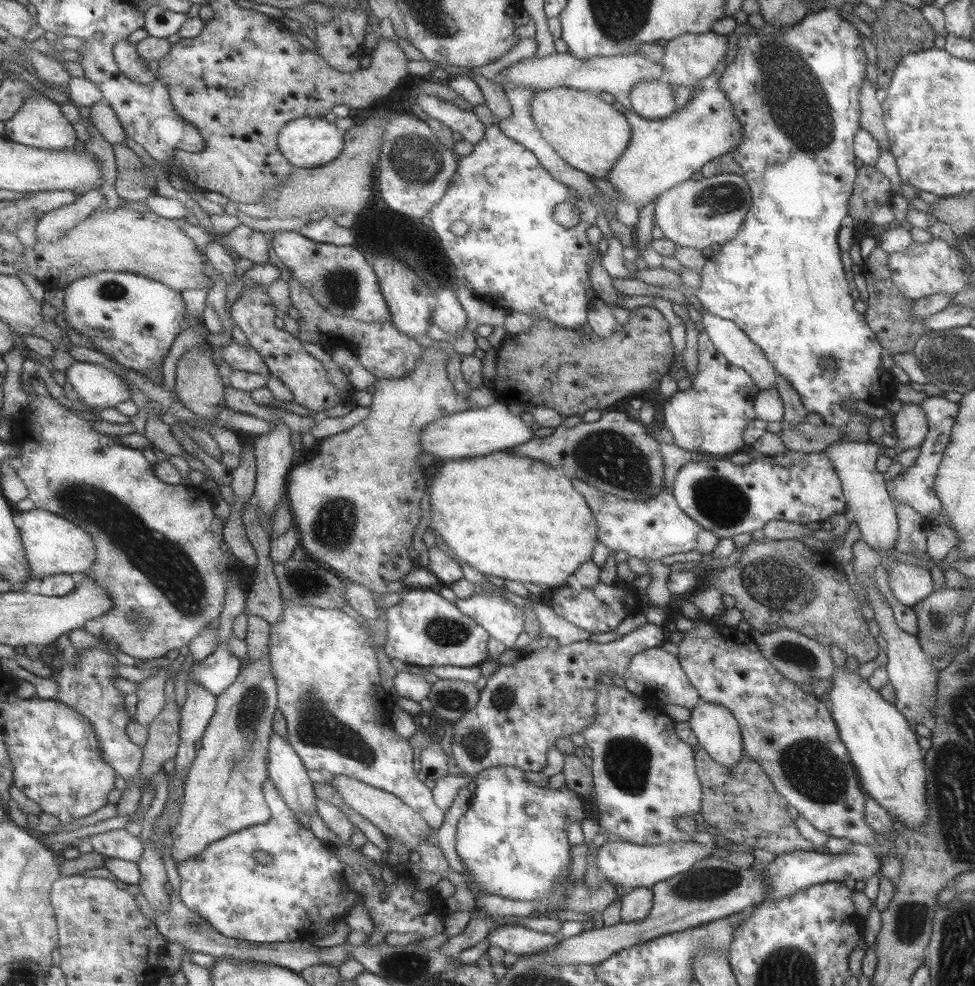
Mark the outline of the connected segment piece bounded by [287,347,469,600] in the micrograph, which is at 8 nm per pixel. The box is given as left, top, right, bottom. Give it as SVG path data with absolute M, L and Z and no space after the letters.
M431 347L423 348L424 354L420 358L420 363L410 374L406 374L402 378L375 378L376 393L373 396L373 403L370 405L372 415L369 418L366 418L364 422L347 432L320 440L315 456L311 460L307 460L307 462L295 465L287 479L287 501L290 510L294 513L295 524L297 524L296 526L298 526L298 530L300 531L302 546L306 550L307 556L320 562L323 566L335 572L335 574L339 574L341 578L346 578L348 582L371 589L374 595L377 596L377 600L389 593L389 584L392 581L399 581L413 568L411 566L413 562L411 562L411 558L407 554L407 548L411 548L411 536L413 536L413 530L415 530L415 526L419 522L419 500L421 500L421 494L425 492L425 486L427 486L427 476L425 476L423 468L417 464L417 456L421 454L419 434L434 420L469 409L466 393L456 393L453 390L453 385L447 379L445 364L449 356L439 349Z

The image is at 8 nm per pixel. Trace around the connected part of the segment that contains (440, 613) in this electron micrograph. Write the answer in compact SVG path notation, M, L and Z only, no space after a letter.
M405 587L401 590L401 599L387 608L390 638L385 646L389 658L397 658L405 664L418 667L434 667L435 665L471 666L479 665L488 659L487 641L490 637L472 618L465 616L451 602L443 599L436 589L419 589Z

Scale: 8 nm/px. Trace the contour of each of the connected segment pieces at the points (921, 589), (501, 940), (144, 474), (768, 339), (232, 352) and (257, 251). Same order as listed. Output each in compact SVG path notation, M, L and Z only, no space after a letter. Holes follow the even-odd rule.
M897 560L887 561L889 590L905 606L912 607L933 592L929 567L917 567Z
M499 926L493 928L485 936L487 944L497 946L506 953L526 956L527 954L539 954L541 950L555 948L557 938L555 935L534 932L523 926Z
M36 374L29 379L28 384L36 392L36 397L35 399L30 399L27 410L22 417L13 419L14 440L17 444L23 446L23 454L18 462L19 477L27 484L27 488L29 488L30 496L28 498L33 502L37 502L39 509L53 512L53 514L59 514L59 516L63 516L63 518L77 523L81 528L87 529L87 532L92 534L98 546L98 560L96 560L94 568L86 575L89 578L93 578L99 586L103 586L115 601L114 610L110 610L102 618L91 620L83 629L87 629L89 632L95 634L95 636L116 644L123 652L135 658L145 660L161 658L169 650L189 646L214 620L220 618L223 611L226 610L226 600L228 599L227 576L233 577L233 579L237 578L237 574L233 570L228 571L227 569L228 566L233 566L235 562L231 558L227 558L228 552L225 551L225 534L223 534L225 523L215 514L213 496L209 492L202 493L198 486L192 484L177 485L163 482L163 480L160 480L156 476L155 465L151 464L143 456L142 450L137 450L137 448L131 448L131 446L123 444L121 440L117 440L116 436L106 436L105 434L101 434L101 432L97 432L97 430L93 430L90 420L85 421L81 416L73 414L71 409L67 409L67 407L61 405L55 398L52 398L49 390L47 390L47 386L43 383L43 379L37 377ZM133 614L146 616L150 620L150 623L146 627L134 623L130 619L130 616Z
M824 8L820 11L808 12L799 23L791 27L777 29L773 25L763 22L759 29L751 27L747 37L736 38L737 51L735 51L733 60L724 68L719 79L719 84L727 100L731 102L734 115L741 125L743 136L741 144L738 144L733 150L714 158L711 162L705 163L701 167L703 177L713 176L719 173L733 173L742 176L751 188L753 202L743 217L741 228L733 239L723 243L717 253L709 256L709 262L704 265L700 272L701 284L697 289L689 288L693 296L707 309L711 314L716 314L721 318L734 322L751 340L753 344L759 347L768 360L771 368L778 374L779 378L786 380L792 389L799 395L800 403L807 412L819 414L824 422L823 426L834 426L842 432L841 440L854 441L855 443L867 442L869 438L867 428L871 418L867 415L855 413L843 406L845 400L864 400L869 398L891 398L891 394L881 394L891 378L881 380L881 372L885 369L881 365L879 358L884 353L882 346L875 338L874 332L864 319L863 313L857 313L853 309L853 298L845 278L845 272L841 267L839 259L839 245L837 245L837 231L839 227L848 221L847 199L851 194L852 184L855 180L855 156L852 142L855 132L860 129L859 124L859 89L865 78L865 66L867 58L861 42L859 42L859 32L853 24L849 24L841 18L839 10L841 8ZM822 358L833 360L833 368L826 369L820 365Z
M233 340L225 349L217 349L213 352L212 357L219 367L225 358L226 363L234 370L256 372L265 376L272 374L263 355L250 343L247 347Z
M242 223L224 236L215 237L229 250L235 250L240 257L248 258L254 264L269 262L269 248L274 248L273 233L256 231Z

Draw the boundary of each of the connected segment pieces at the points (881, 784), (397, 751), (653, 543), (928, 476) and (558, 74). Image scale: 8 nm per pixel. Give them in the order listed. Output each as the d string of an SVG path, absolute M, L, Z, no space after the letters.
M843 665L835 667L829 681L832 685L823 699L850 756L860 788L890 816L896 816L906 831L922 826L928 817L928 806L924 755L917 743L919 736L895 705L883 700L856 670L847 673Z
M289 599L284 600L283 618L279 622L272 624L270 638L270 663L272 673L278 684L279 708L283 711L285 719L288 723L290 743L295 747L295 750L302 756L304 765L311 770L318 770L326 776L330 775L345 775L349 778L355 778L363 781L365 784L370 784L375 788L382 788L384 791L391 792L396 797L399 797L405 804L410 805L412 809L417 810L432 829L438 829L443 822L444 810L440 809L434 803L433 793L429 792L427 786L423 786L423 782L419 782L415 778L413 772L413 756L411 756L411 746L407 744L405 737L396 732L391 732L391 703L389 702L389 694L383 688L381 676L379 676L379 656L373 648L372 639L366 629L357 622L353 616L345 614L343 610L338 608L319 608L311 605L296 603Z
M573 477L570 480L573 488L583 496L595 520L598 541L610 551L622 550L629 557L639 560L660 561L665 556L690 550L698 550L704 555L709 555L717 544L719 537L681 512L665 484L660 492L649 499L629 501L601 492L577 478Z
M927 396L919 404L928 420L927 436L919 448L920 452L915 458L915 462L905 469L905 472L898 473L895 478L887 480L885 487L887 487L888 497L893 504L903 503L903 505L908 505L919 517L923 517L926 527L932 527L936 523L942 523L943 511L939 500L935 498L933 484L935 473L937 473L941 457L943 457L943 451L945 451L949 442L950 429L957 416L959 403L950 402L941 396Z
M568 52L561 54L549 54L541 58L523 58L511 66L504 68L494 78L494 81L505 90L503 83L513 83L514 87L531 87L533 90L541 91L559 87L573 88L577 91L594 93L609 93L615 101L630 108L629 91L642 80L661 80L664 68L659 62L655 62L641 55L611 55L592 56L587 60L581 60L571 56Z

